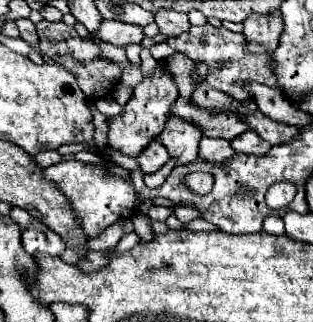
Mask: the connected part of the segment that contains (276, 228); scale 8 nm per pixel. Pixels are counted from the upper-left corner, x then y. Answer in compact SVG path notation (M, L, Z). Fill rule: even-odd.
M270 215L264 219L264 231L270 235L284 235L284 223L282 217L278 215Z

